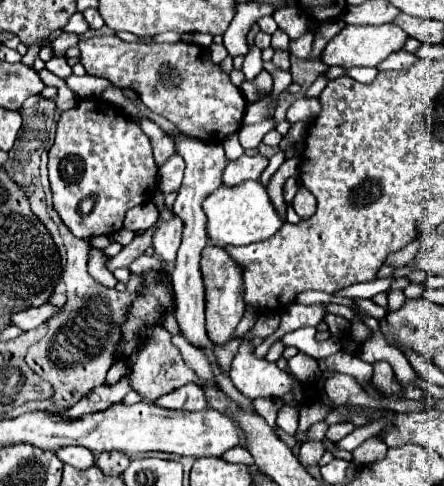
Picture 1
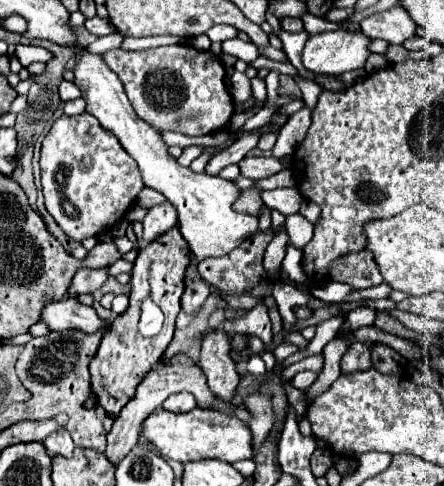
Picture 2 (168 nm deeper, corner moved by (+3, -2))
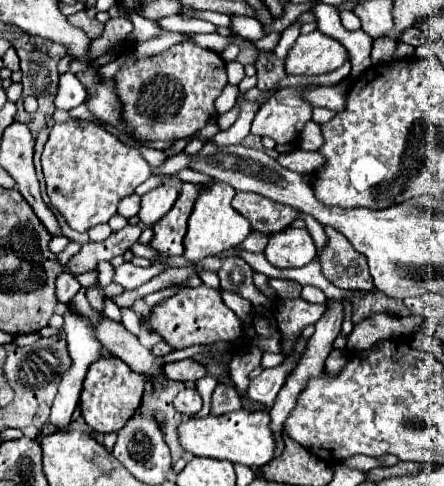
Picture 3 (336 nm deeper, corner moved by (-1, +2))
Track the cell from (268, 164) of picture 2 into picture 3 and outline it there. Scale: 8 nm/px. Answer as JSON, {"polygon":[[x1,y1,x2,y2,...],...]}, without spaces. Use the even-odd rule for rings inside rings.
{"polygon":[[294,150,290,154,280,154,278,156,280,166,298,172,298,174,312,174,318,168,322,168,322,164,326,164,326,158,320,152,306,152,306,150]]}

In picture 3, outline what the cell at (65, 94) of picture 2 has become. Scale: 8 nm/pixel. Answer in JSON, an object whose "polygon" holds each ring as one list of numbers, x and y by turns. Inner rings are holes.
{"polygon":[[64,74,60,76,60,86,58,86,58,94,54,100,54,106,60,110,72,110,76,106,80,106,86,98,86,88,84,84,74,76,74,74]]}

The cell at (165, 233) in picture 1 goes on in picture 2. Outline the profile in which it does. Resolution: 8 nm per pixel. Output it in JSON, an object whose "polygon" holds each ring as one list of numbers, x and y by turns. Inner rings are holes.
{"polygon":[[164,202,164,204,150,208,142,222,144,222,144,236,142,236,140,246,146,246,158,236,166,234,170,228,174,228,178,224,178,214,170,202]]}

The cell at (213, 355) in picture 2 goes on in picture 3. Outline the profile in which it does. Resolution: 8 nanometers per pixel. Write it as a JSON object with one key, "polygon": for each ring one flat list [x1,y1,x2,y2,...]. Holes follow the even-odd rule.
{"polygon":[[218,384,214,394,212,394,210,414,212,416,222,416,226,412,234,412,234,410,240,410,240,408,242,408,242,402,240,402,236,390,226,386,226,384]]}

